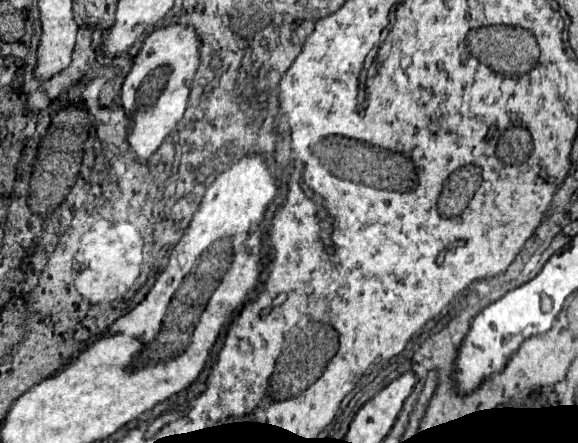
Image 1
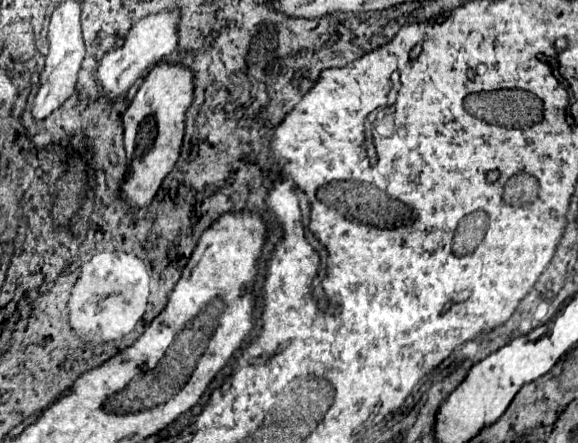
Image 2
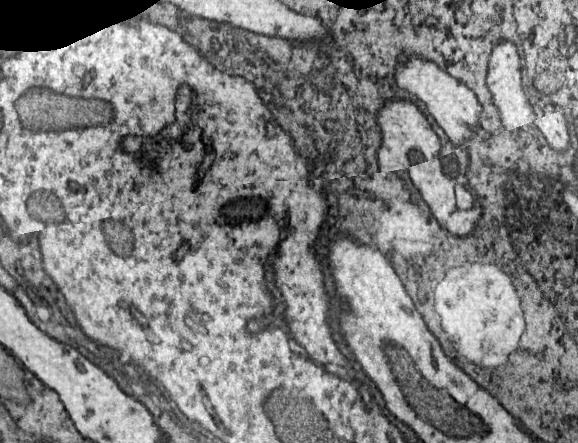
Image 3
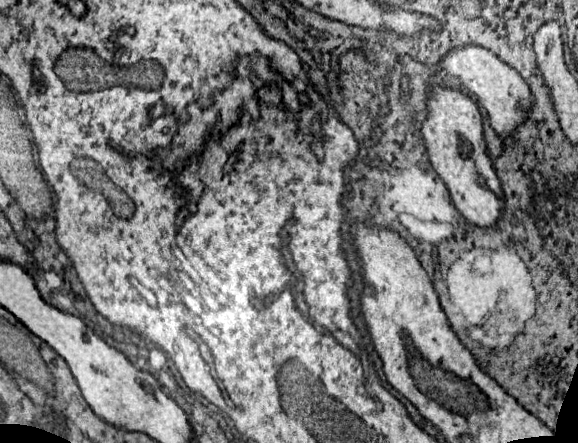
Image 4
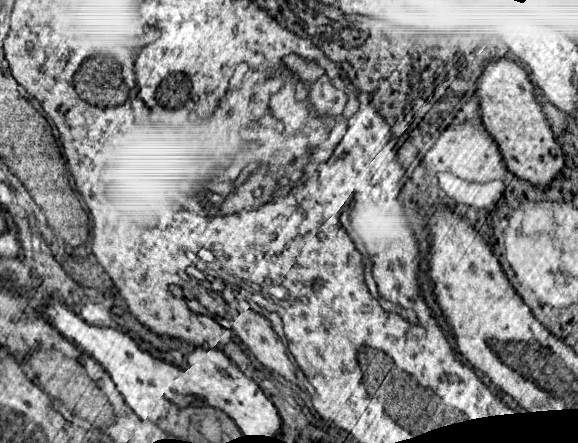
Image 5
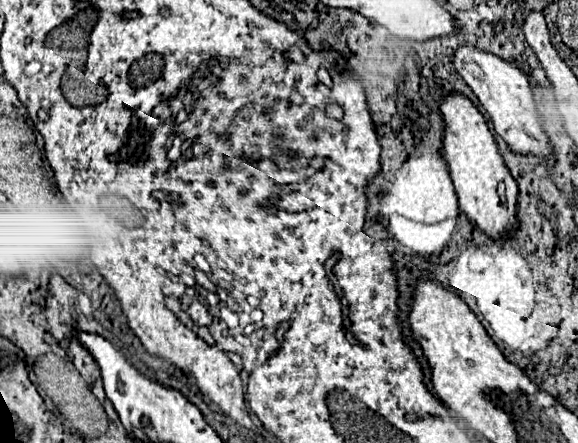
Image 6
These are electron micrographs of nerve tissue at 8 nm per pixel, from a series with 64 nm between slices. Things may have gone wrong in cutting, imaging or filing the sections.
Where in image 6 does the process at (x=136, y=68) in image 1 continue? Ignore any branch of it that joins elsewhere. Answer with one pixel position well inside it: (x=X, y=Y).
(x=473, y=158)

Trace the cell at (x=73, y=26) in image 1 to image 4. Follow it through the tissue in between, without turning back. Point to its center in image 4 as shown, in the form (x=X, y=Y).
(x=566, y=95)

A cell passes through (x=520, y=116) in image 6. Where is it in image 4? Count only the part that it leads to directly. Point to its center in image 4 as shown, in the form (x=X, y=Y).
(x=505, y=95)

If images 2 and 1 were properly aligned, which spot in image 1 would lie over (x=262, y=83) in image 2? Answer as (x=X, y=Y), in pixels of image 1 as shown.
(x=256, y=37)

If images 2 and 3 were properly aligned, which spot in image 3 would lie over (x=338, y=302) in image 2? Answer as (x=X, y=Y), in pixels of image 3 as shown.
(x=247, y=310)

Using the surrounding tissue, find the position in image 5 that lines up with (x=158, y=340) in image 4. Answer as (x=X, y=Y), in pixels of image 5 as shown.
(x=202, y=341)

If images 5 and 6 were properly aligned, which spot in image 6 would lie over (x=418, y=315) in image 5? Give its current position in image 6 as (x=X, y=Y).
(x=386, y=354)

